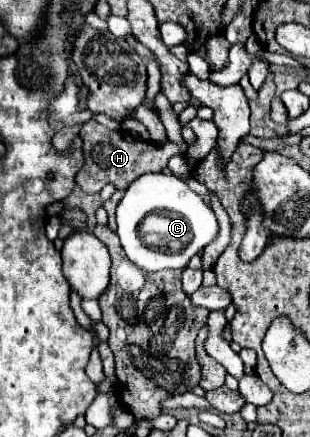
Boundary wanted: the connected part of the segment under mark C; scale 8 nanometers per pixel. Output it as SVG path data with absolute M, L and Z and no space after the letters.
M162 172L142 174L128 186L128 190L116 210L116 222L118 222L118 236L120 236L126 256L138 268L142 268L146 272L156 272L156 270L166 270L166 268L184 270L188 266L190 258L194 254L202 252L204 246L208 246L218 234L218 220L216 220L212 208L196 192L192 192L186 182L182 182L176 176L162 174Z

